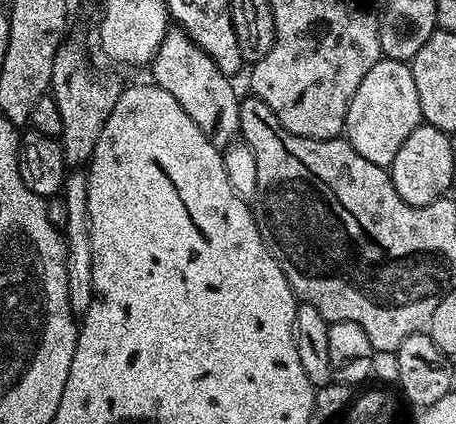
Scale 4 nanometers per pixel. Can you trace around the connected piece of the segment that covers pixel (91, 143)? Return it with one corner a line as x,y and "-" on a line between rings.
62,43
57,51
53,67
51,95
59,106
59,115
63,117
63,130
60,134
66,165
88,165
91,154
95,150
95,142
99,142
99,134
103,134
103,122
115,110
115,102
123,87
113,76
96,76
85,61
85,52
77,44

